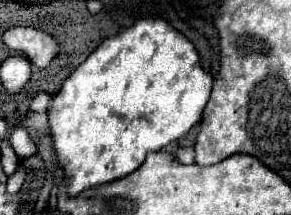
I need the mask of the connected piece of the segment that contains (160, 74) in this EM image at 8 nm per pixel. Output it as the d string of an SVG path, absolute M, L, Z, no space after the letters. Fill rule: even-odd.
M138 19L130 29L106 39L82 61L48 105L50 139L56 163L68 179L68 197L136 171L150 151L160 151L186 135L202 117L212 91L212 77L202 69L194 45L164 19Z

